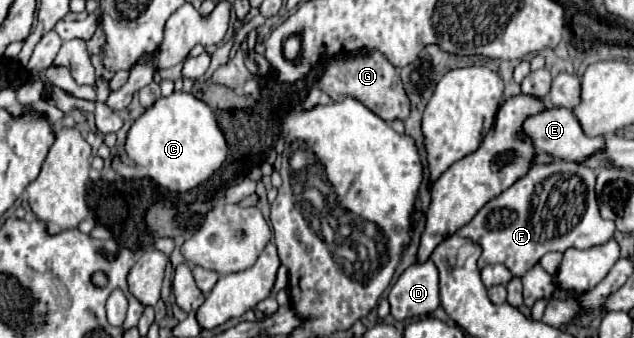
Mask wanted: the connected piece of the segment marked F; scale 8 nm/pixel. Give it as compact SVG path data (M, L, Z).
M557 160L551 164L533 164L511 188L487 202L459 234L477 242L483 252L479 268L487 264L505 264L513 276L521 278L547 252L565 252L569 248L589 250L611 240L615 224L599 216L595 200L595 172L577 162Z

